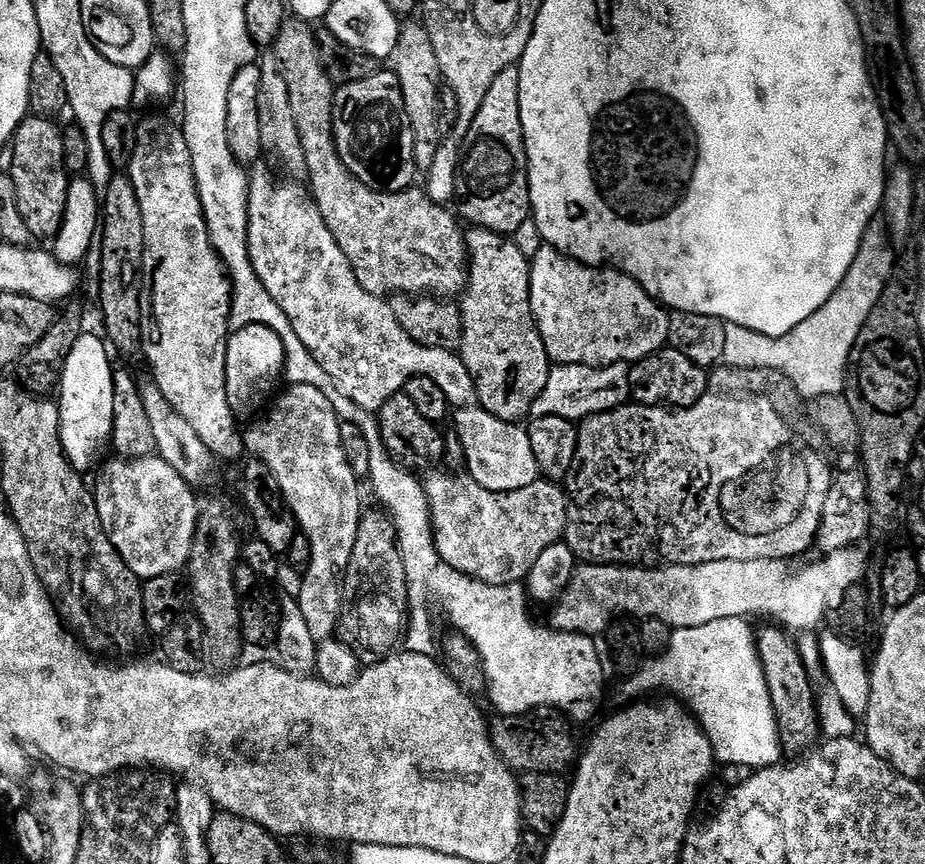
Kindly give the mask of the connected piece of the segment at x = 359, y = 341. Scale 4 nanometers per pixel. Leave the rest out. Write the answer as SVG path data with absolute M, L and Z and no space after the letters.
M252 172L248 182L249 194L249 258L252 259L254 270L257 272L258 278L261 279L262 285L274 302L278 302L282 306L282 310L286 312L286 318L290 318L293 323L294 331L302 338L302 346L306 346L310 354L314 356L318 362L318 366L322 366L322 370L326 370L330 374L330 378L334 380L334 386L341 391L346 398L350 398L350 402L357 404L363 412L369 414L379 413L384 403L391 396L401 395L404 387L400 385L400 380L404 380L404 372L408 372L408 364L404 364L404 356L396 356L396 352L392 352L392 348L388 348L388 340L384 340L384 336L400 336L400 332L392 332L392 324L388 324L388 316L384 316L384 308L380 308L380 304L376 304L375 300L368 300L368 296L364 296L364 292L360 292L360 288L356 288L358 280L352 280L354 271L348 272L350 262L340 260L342 252L336 252L336 248L332 248L332 240L328 240L330 230L326 232L316 232L316 228L312 228L312 224L316 224L316 220L312 220L312 216L308 216L308 212L304 212L304 204L300 204L300 200L296 200L296 192L284 192L282 182L272 181L272 176L268 172Z

